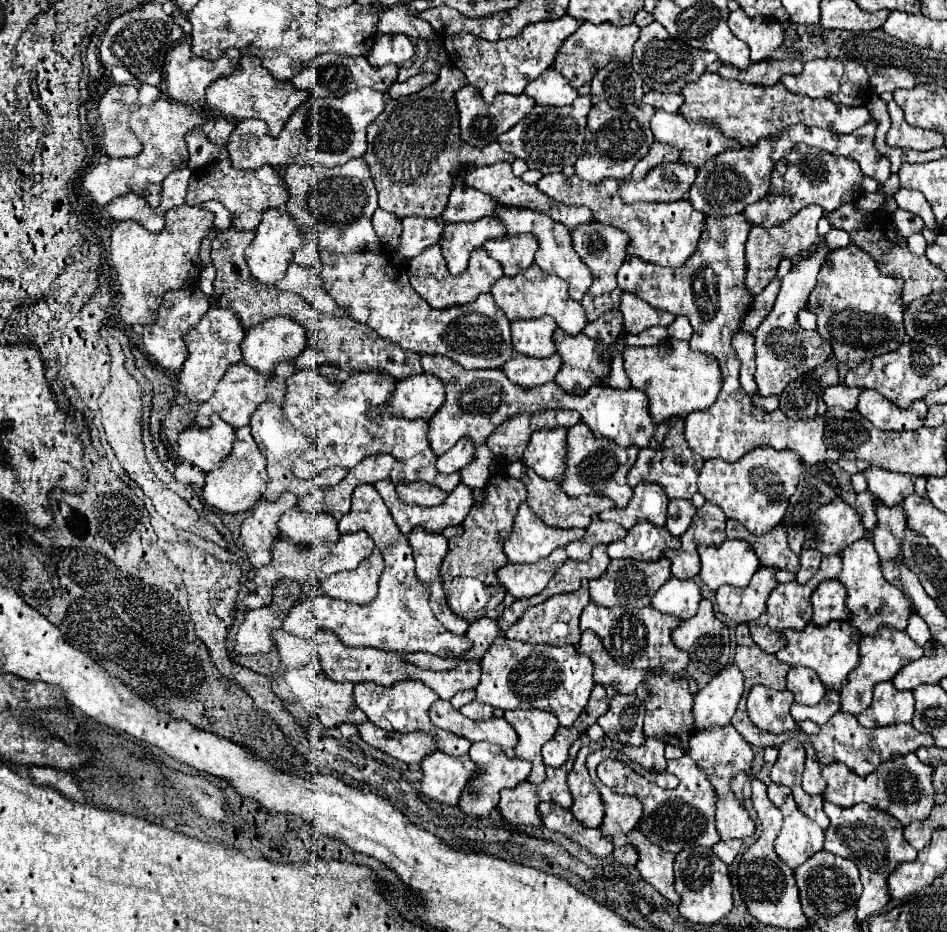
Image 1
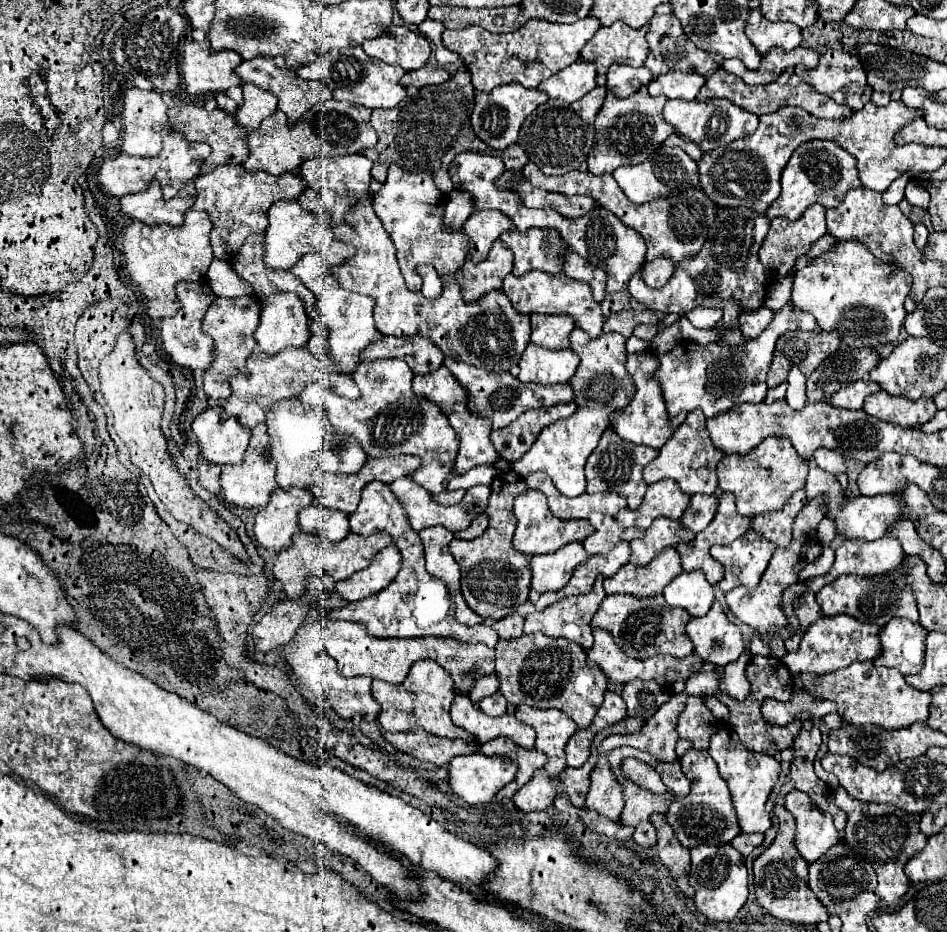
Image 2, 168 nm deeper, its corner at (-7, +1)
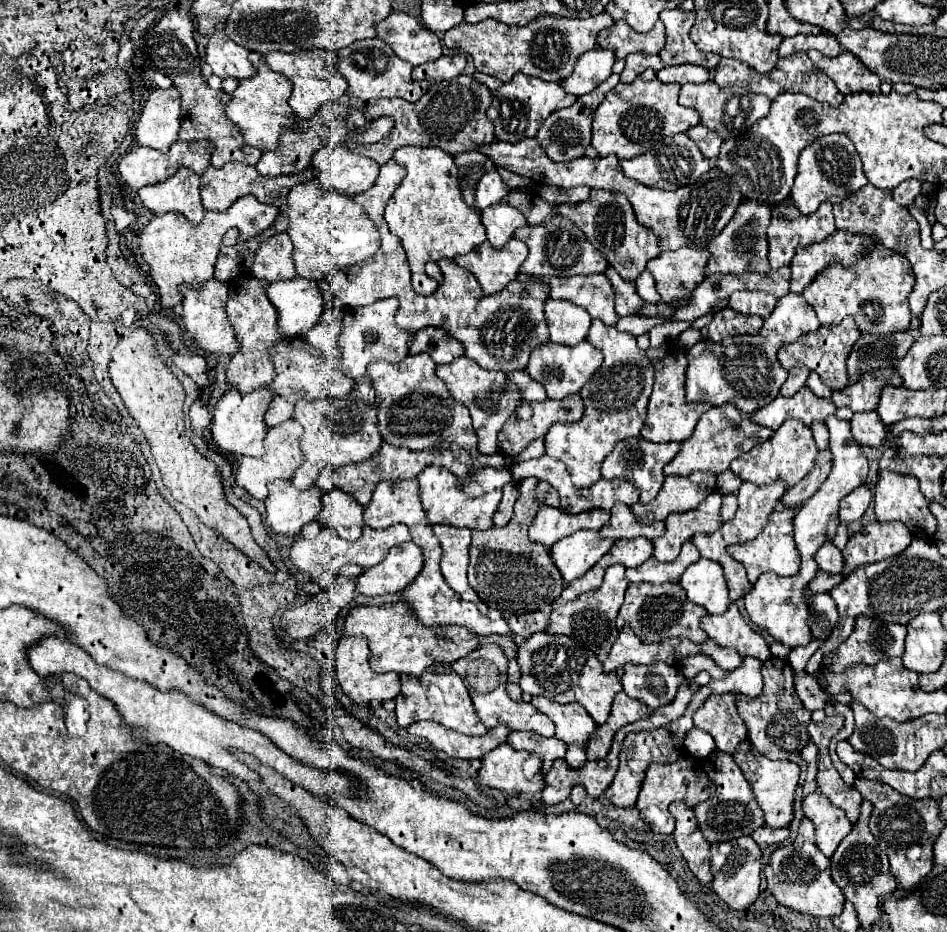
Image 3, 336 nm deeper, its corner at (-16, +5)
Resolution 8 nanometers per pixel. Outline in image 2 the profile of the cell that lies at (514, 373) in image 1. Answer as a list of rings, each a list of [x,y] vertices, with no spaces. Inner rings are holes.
[[[529,344],[519,360],[519,378],[537,384],[565,384],[575,374],[577,366],[579,356],[571,348],[551,352]]]

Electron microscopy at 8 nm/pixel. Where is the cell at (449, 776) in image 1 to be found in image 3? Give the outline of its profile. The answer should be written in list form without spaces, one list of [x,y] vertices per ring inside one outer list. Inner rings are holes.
[[[508,744],[498,746],[482,758],[480,782],[502,792],[542,792],[542,758],[530,752],[518,752]]]

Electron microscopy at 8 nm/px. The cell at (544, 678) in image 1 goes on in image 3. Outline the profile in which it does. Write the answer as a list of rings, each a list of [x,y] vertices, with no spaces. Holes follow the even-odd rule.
[[[534,634],[524,644],[518,646],[518,664],[522,668],[520,688],[530,694],[542,694],[560,704],[582,702],[586,712],[594,718],[596,724],[604,724],[614,696],[622,690],[620,678],[614,672],[604,672],[602,664],[592,652],[574,650],[574,640],[568,636],[556,634]]]

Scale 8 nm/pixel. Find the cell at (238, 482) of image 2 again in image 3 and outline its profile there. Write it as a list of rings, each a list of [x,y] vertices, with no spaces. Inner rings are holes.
[[[288,420],[288,422],[282,422],[274,428],[268,430],[266,434],[266,452],[264,456],[260,458],[242,458],[240,466],[238,466],[238,472],[236,472],[236,484],[242,486],[248,494],[252,494],[254,498],[260,498],[260,500],[266,500],[268,496],[268,490],[266,486],[276,480],[276,478],[286,478],[290,480],[292,474],[296,472],[296,468],[300,466],[300,462],[304,460],[304,454],[300,450],[300,426],[296,426],[294,420]]]

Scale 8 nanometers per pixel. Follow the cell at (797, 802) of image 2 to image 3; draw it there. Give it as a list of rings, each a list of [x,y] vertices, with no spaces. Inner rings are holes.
[[[820,790],[808,794],[802,802],[802,808],[806,818],[810,818],[816,826],[818,848],[830,858],[838,844],[842,842],[842,838],[848,836],[848,832],[852,830],[850,820],[838,806],[828,802],[828,798],[820,794]]]

